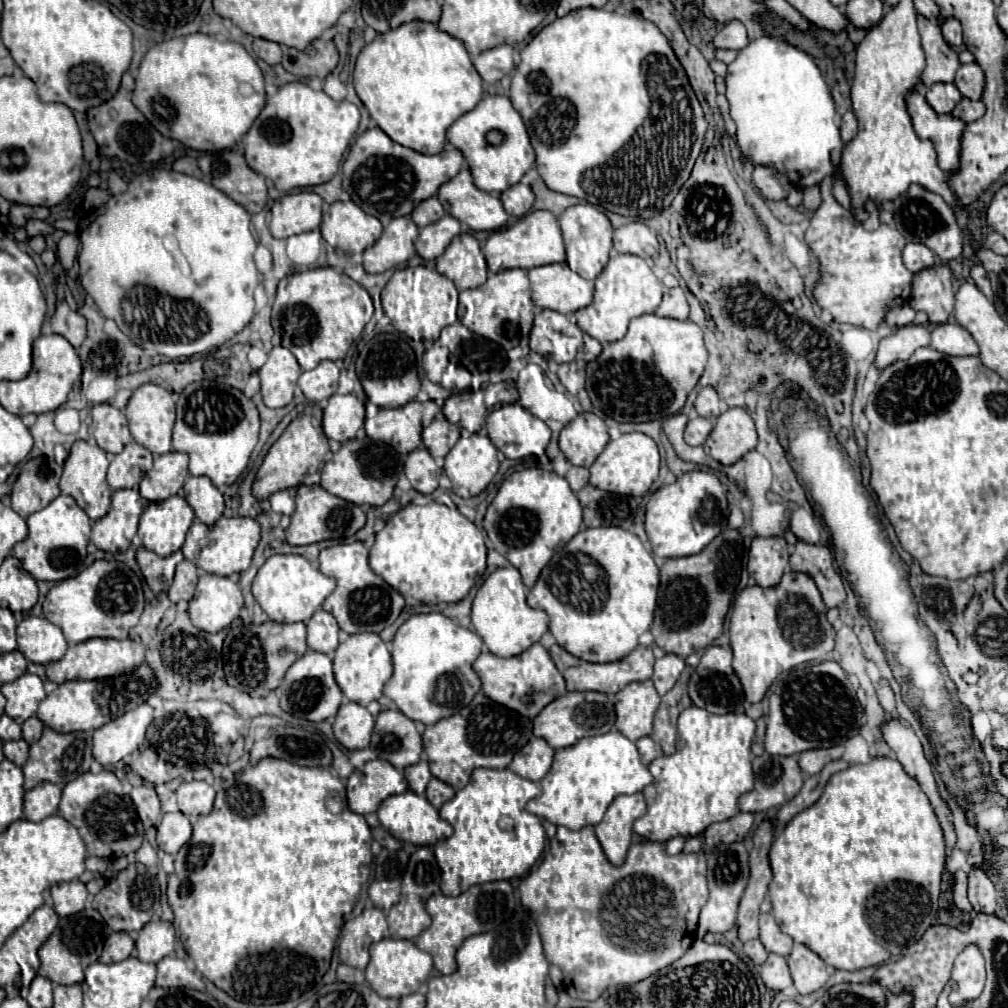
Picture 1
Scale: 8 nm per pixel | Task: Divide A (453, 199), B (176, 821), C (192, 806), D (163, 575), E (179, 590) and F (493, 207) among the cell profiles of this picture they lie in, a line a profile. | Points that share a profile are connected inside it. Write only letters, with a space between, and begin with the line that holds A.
A F
B
C
D
E

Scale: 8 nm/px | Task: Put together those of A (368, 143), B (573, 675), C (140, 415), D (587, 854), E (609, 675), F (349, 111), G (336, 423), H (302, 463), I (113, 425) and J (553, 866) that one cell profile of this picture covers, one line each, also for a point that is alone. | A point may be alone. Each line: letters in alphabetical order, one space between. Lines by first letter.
A
B E
C
D J
F
G
H
I

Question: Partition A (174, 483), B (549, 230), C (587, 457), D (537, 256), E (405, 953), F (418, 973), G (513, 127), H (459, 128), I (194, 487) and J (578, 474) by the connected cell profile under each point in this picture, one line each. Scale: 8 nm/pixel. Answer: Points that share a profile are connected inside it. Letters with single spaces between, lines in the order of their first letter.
A
B D
C
E F
G H
I
J

